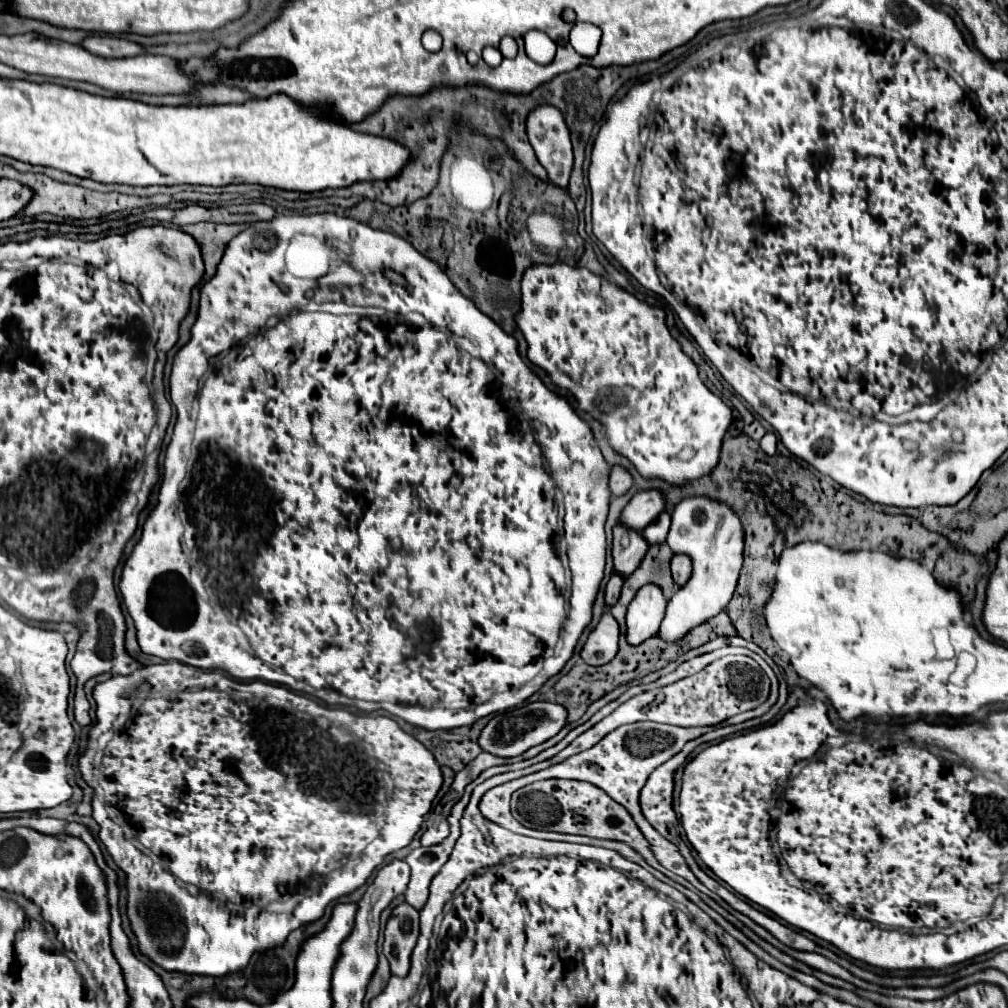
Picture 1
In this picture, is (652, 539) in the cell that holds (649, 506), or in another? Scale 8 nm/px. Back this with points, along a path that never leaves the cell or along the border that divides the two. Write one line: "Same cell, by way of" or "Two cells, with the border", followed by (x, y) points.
Two cells, with the border (641, 532), (643, 532), (643, 529), (646, 529), (647, 525), (649, 523), (652, 523), (655, 519), (657, 519), (657, 517), (666, 509)

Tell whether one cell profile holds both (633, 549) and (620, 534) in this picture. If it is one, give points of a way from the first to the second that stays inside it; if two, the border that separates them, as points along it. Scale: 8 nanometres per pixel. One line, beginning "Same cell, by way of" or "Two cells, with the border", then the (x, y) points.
Same cell, by way of (621, 557), (617, 548)

